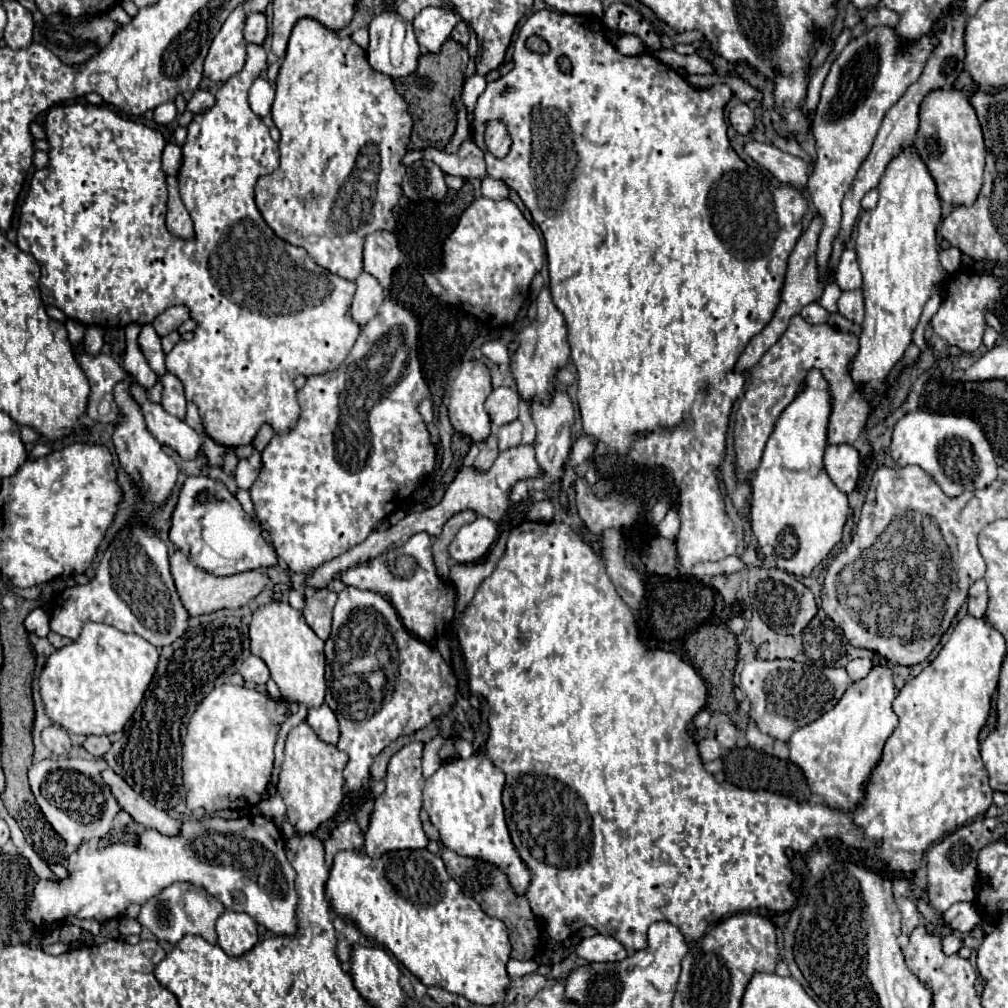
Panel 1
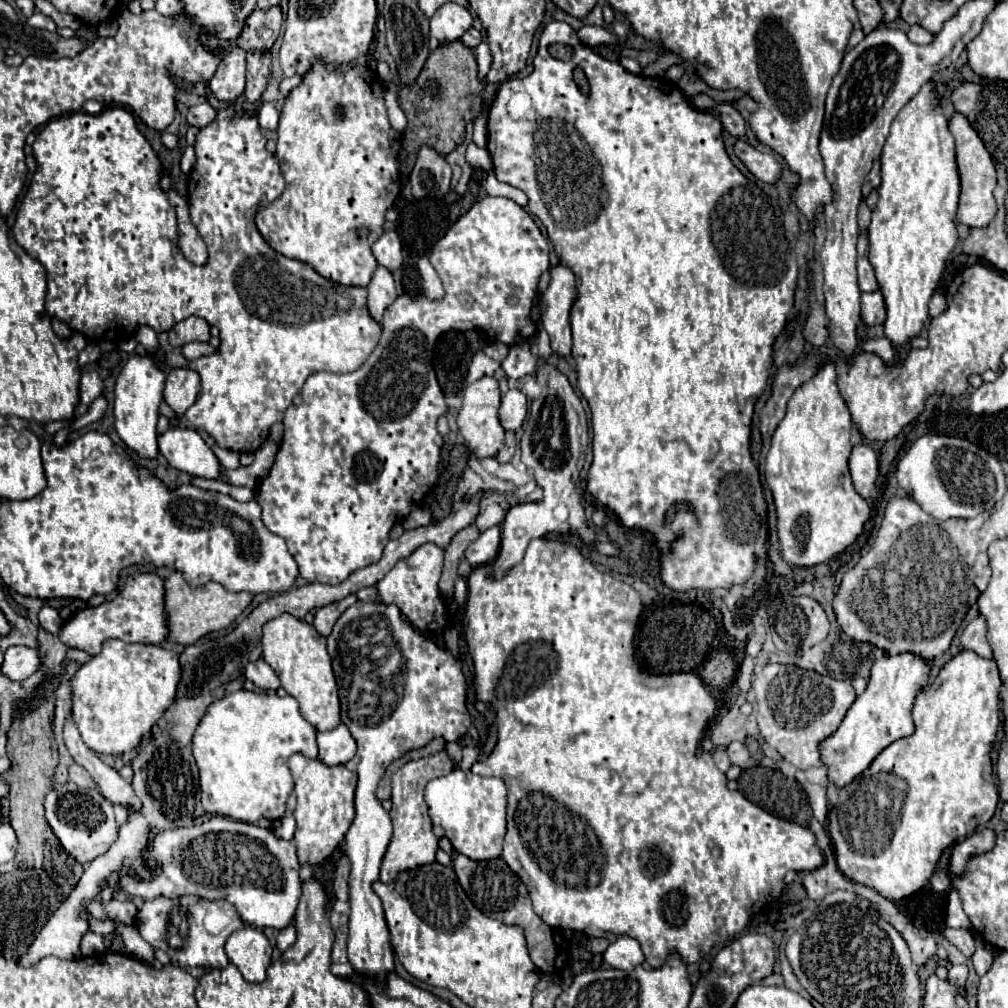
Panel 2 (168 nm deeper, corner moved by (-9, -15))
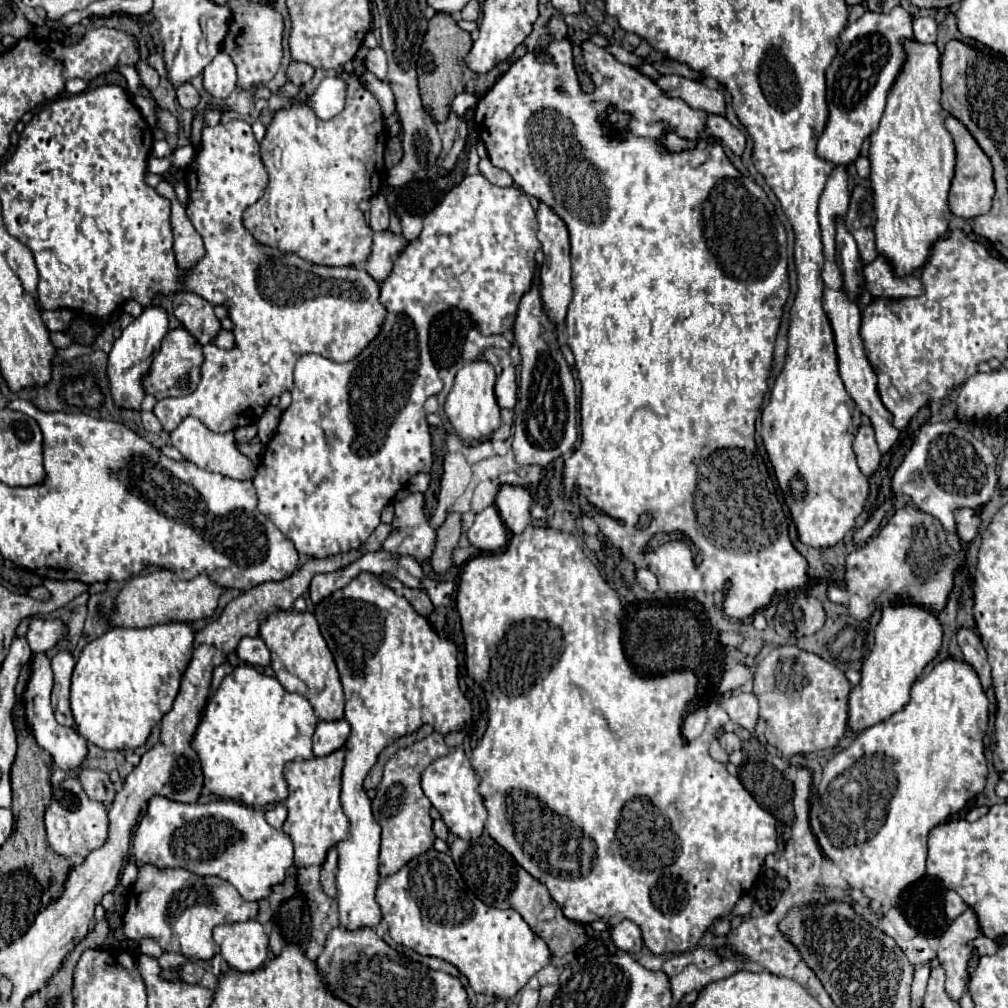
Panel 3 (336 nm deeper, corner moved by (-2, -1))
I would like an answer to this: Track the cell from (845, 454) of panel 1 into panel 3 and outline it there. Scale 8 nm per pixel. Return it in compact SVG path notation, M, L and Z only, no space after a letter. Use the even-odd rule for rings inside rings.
M860 426L858 432L856 432L856 438L854 438L854 454L856 454L856 462L858 462L858 468L862 470L862 474L866 478L870 478L878 464L880 464L880 450L878 450L878 444L874 440L874 430L872 426Z

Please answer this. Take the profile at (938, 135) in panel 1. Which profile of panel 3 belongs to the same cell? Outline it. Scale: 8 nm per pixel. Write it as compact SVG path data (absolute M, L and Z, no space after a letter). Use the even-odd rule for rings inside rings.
M948 114L946 128L952 134L954 144L956 144L956 174L954 174L952 188L950 188L950 210L954 216L970 220L970 218L986 214L992 206L992 196L994 196L992 164L990 164L990 158L984 154L984 150L974 140L974 136L966 130L966 126L958 122L958 118Z

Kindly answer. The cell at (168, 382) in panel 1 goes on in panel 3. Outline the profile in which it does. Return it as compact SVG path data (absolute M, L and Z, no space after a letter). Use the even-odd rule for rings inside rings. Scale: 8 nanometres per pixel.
M186 328L170 330L162 340L160 352L154 356L148 378L144 380L146 392L152 394L156 400L162 400L168 396L192 394L200 380L200 364L202 364L202 344Z

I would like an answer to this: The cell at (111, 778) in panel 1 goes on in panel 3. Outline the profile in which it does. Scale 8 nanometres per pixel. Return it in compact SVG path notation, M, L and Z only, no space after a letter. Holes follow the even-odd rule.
M58 652L52 658L52 670L54 670L54 690L52 690L52 706L54 714L58 718L58 724L62 726L76 726L70 710L70 676L74 668L74 658L68 652Z

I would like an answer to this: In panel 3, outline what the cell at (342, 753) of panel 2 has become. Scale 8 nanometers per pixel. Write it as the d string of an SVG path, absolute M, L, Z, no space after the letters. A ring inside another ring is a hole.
M342 720L318 722L314 732L314 756L326 756L342 748L350 736L350 724Z

